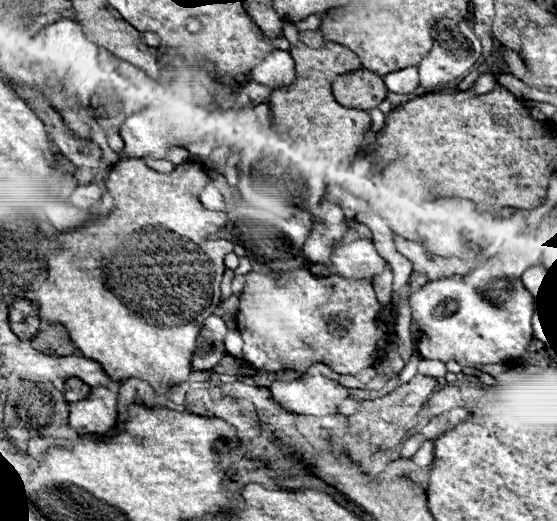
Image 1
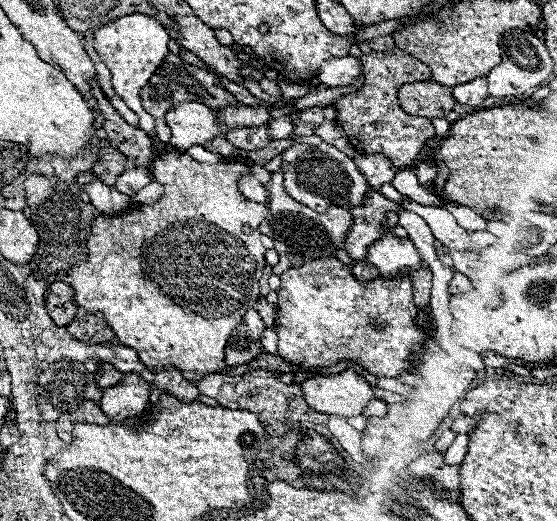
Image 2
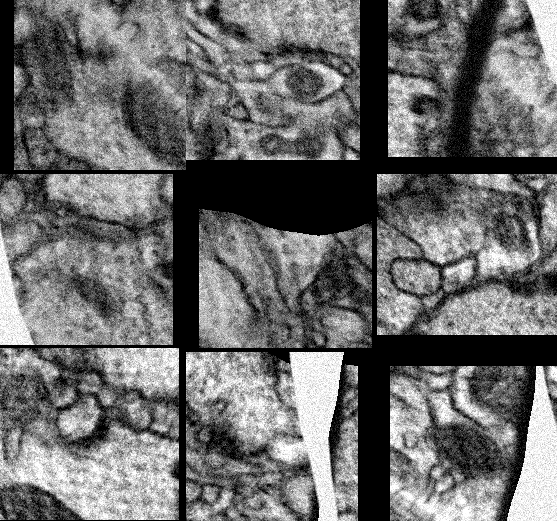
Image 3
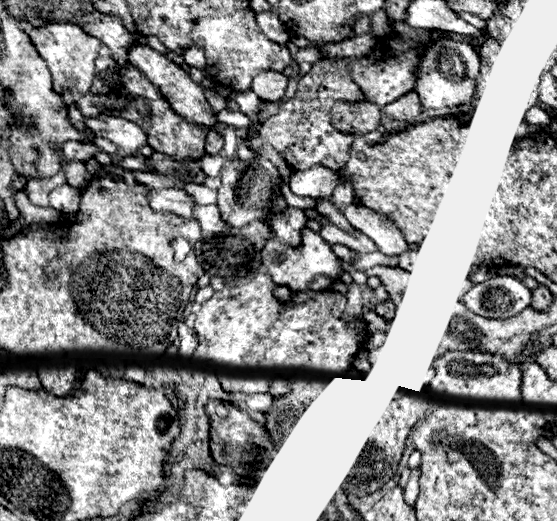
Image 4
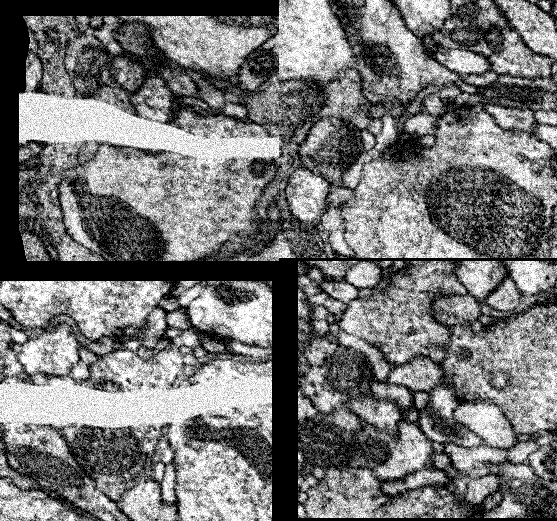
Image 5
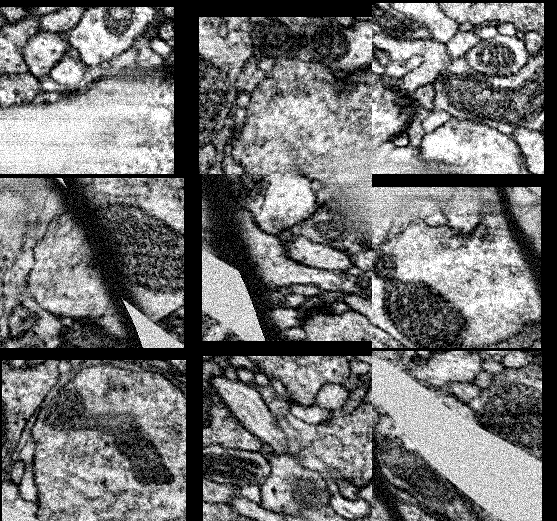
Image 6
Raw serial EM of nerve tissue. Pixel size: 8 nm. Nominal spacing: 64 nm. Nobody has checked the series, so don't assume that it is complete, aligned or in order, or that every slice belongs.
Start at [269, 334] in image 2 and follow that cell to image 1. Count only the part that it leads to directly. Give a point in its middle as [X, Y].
[233, 343]

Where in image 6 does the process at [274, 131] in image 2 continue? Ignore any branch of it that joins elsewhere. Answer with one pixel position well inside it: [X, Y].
[294, 440]

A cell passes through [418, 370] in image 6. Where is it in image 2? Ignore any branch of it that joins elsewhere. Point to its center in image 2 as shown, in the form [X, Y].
[345, 395]

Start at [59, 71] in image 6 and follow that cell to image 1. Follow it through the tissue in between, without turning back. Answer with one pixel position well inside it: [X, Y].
[407, 81]

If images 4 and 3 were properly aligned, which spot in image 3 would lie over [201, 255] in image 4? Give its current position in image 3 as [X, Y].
[436, 442]

